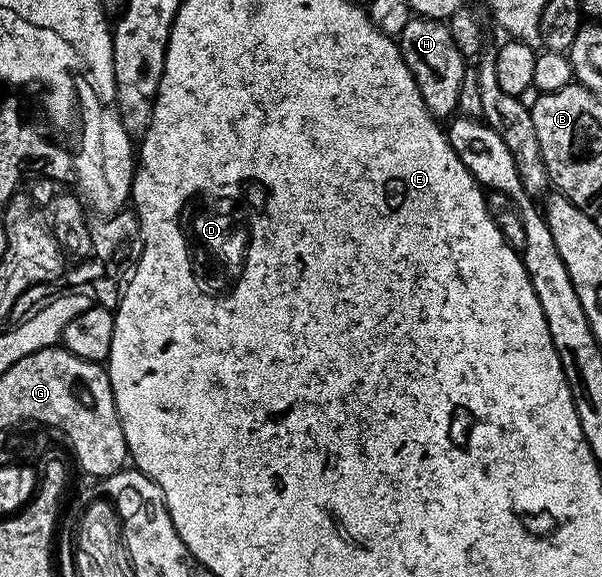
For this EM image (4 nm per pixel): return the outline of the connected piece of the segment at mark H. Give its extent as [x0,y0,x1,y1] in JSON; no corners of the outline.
[398,16,466,122]

